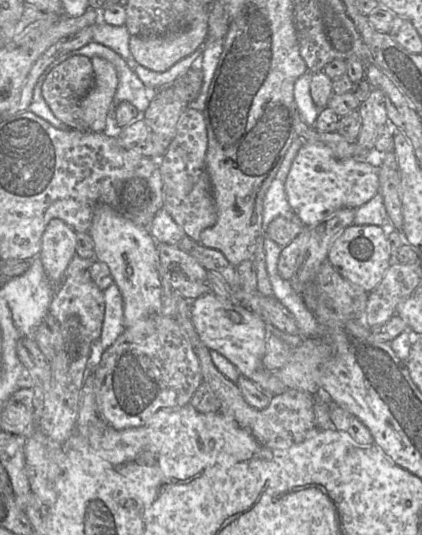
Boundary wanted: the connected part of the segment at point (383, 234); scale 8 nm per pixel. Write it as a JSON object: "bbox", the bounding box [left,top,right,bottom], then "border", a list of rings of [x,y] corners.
{"bbox":[327,225,391,293],"border":[[[350,225],[332,242],[327,262],[344,279],[369,293],[381,282],[391,265],[391,250],[387,240],[387,230],[379,226]]]}

